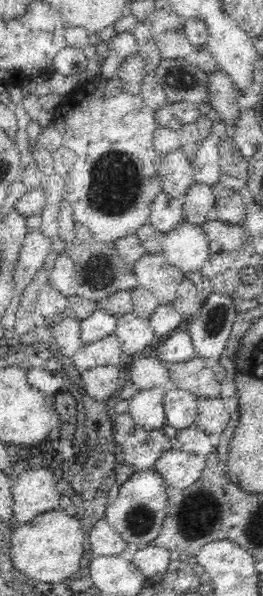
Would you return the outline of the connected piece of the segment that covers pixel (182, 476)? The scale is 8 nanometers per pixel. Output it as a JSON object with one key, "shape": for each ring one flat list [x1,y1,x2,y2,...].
{"shape":[[170,447,156,460,153,468,169,490,179,491,200,479,205,465,204,457]]}

